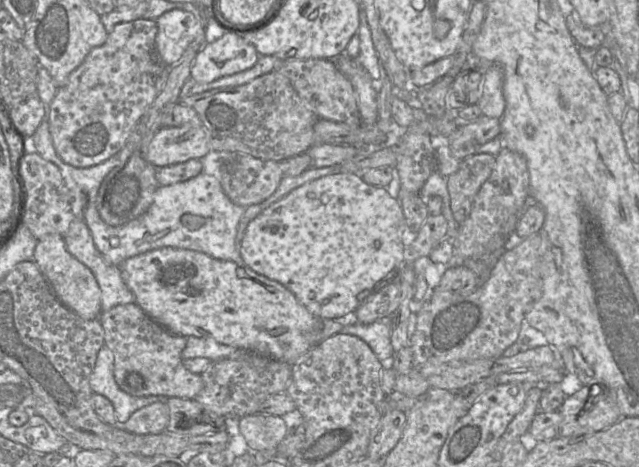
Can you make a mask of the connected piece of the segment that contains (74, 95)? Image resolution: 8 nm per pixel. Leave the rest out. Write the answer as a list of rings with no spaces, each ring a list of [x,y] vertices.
[[[140,18],[117,24],[105,43],[93,48],[83,62],[70,73],[65,86],[48,105],[47,120],[53,145],[58,156],[67,164],[86,168],[98,165],[124,147],[137,122],[153,103],[166,83],[168,66],[163,62],[157,46],[156,20]]]

